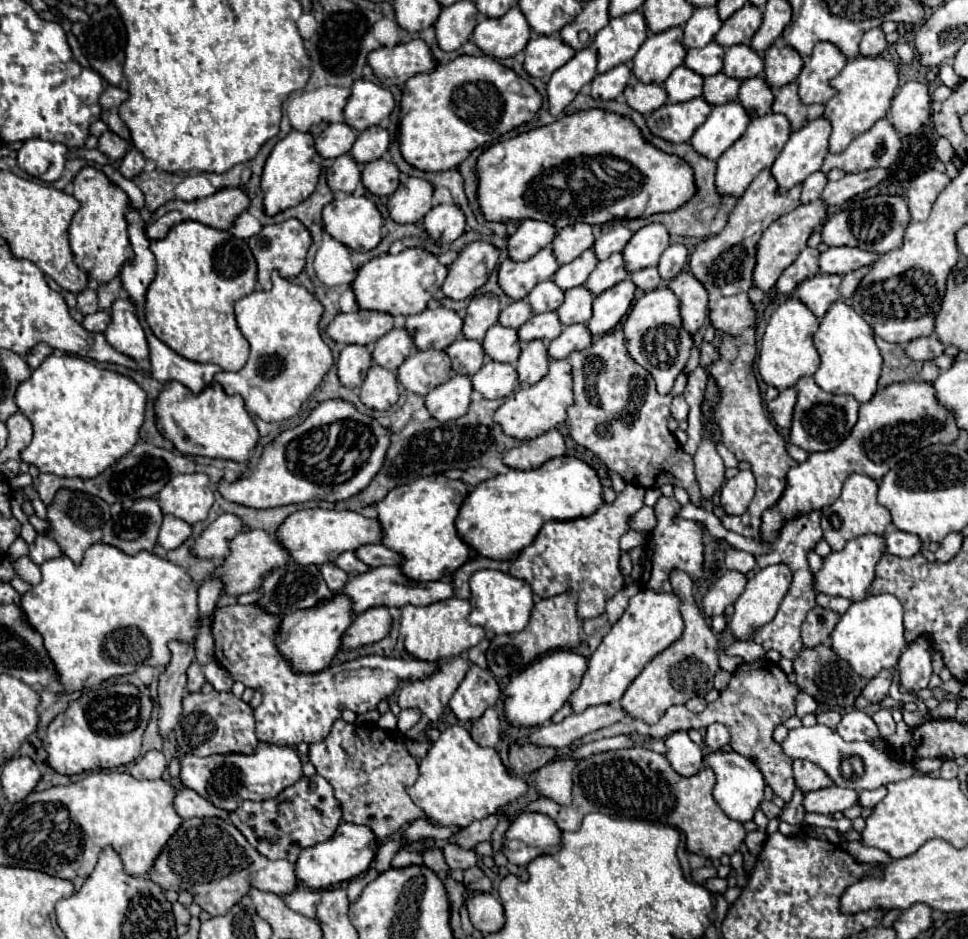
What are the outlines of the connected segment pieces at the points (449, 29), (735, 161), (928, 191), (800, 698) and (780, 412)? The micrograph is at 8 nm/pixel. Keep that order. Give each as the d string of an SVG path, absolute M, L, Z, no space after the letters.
M456 2L452 6L442 8L436 20L436 38L442 50L452 52L458 50L476 28L478 8L474 2Z
M770 112L766 116L754 118L750 122L750 126L746 128L746 134L742 134L742 138L738 138L738 142L734 142L734 146L730 146L730 150L726 150L726 154L722 154L722 158L718 158L718 172L716 172L718 194L742 196L746 186L758 176L758 172L764 168L770 168L774 164L776 156L788 142L790 134L792 134L792 128L784 114Z
M928 170L914 178L914 182L908 188L908 208L914 222L926 220L930 216L930 210L938 198L938 194L950 184L950 178L942 172Z
M800 692L796 696L795 715L798 718L802 719L806 714L816 712L816 710L818 710L818 704L816 704L816 700L812 696L808 696L804 692Z
M784 388L784 390L780 390L778 398L768 402L768 410L770 410L774 422L780 428L790 428L794 406L796 406L796 398L798 398L796 388Z

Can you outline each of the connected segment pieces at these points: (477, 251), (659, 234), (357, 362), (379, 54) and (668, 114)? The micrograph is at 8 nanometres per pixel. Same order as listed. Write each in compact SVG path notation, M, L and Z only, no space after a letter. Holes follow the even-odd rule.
M470 242L458 254L456 262L448 266L448 276L442 284L442 292L452 300L464 300L472 296L490 276L494 266L498 264L500 250L490 242ZM476 266L482 270L476 276Z
M654 222L640 228L624 248L624 258L630 266L630 272L648 266L658 266L658 260L668 246L670 234L662 224Z
M362 344L344 346L338 358L340 382L348 388L360 388L370 366L372 366L372 354L368 346Z
M420 38L394 48L378 48L368 54L368 64L384 86L404 86L408 78L436 68L430 46Z
M702 96L692 98L688 102L666 104L646 116L648 128L652 134L666 138L670 142L686 142L690 134L710 116L712 104L708 104Z

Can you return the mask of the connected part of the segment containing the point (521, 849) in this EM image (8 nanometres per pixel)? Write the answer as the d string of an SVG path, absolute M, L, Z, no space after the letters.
M540 812L520 814L504 834L502 852L512 864L526 866L544 854L558 854L562 848L562 830Z

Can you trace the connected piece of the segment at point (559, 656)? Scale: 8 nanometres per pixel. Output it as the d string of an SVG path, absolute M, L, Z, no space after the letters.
M554 650L534 660L526 670L510 680L506 688L506 718L514 726L538 726L546 724L554 712L558 712L580 686L582 676L588 668L588 658L572 650Z

